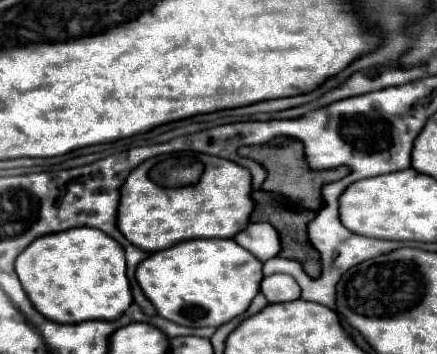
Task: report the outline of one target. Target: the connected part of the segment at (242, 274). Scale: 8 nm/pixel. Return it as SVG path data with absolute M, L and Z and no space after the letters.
M211 238L211 240L185 240L167 250L149 254L149 258L145 258L137 266L135 278L137 278L143 294L155 306L159 316L163 316L175 324L181 324L181 326L213 326L213 328L217 328L247 310L249 302L259 292L263 274L261 274L261 262L257 258L253 258L253 254L249 254L245 248L237 246L237 242Z

